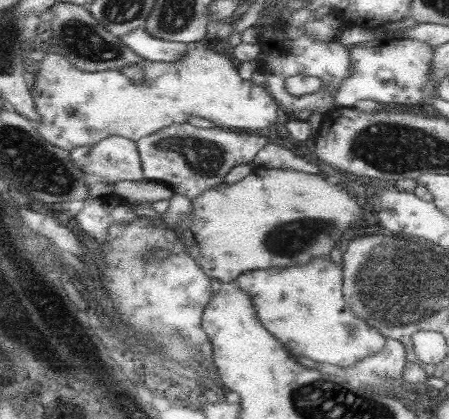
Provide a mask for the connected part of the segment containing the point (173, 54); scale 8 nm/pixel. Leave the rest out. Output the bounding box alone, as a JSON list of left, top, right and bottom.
[119,28,187,62]

